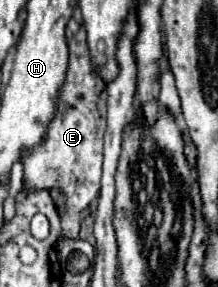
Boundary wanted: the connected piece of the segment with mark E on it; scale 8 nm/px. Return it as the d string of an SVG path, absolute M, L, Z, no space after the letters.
M79 22L77 34L67 42L69 46L69 64L67 74L63 80L63 88L59 90L59 108L55 110L55 116L51 118L51 124L47 126L47 136L43 138L43 144L31 152L25 160L25 186L27 188L45 188L59 186L67 194L67 214L61 220L63 234L67 238L77 238L79 234L79 218L81 210L87 208L87 204L99 194L99 182L101 182L101 164L103 164L103 136L107 128L107 84L95 76L95 64L91 64L91 52L87 52L87 32L83 28L83 22Z

